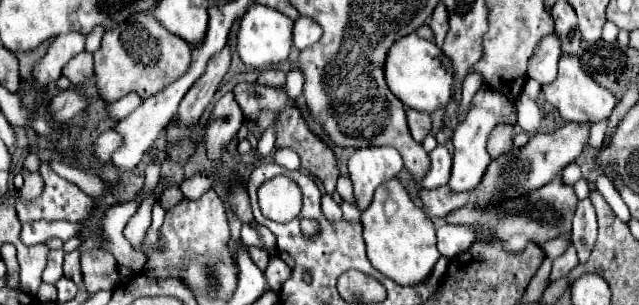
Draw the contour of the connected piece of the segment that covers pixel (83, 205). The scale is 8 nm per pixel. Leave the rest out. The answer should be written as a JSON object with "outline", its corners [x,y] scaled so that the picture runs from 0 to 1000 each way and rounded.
{"outline":[[[72,531],[63,544],[69,584],[69,630],[47,669],[38,669],[25,643],[25,695],[34,734],[56,721],[103,721],[128,728],[144,708],[150,689],[150,656],[135,643],[119,603],[100,597]]]}

